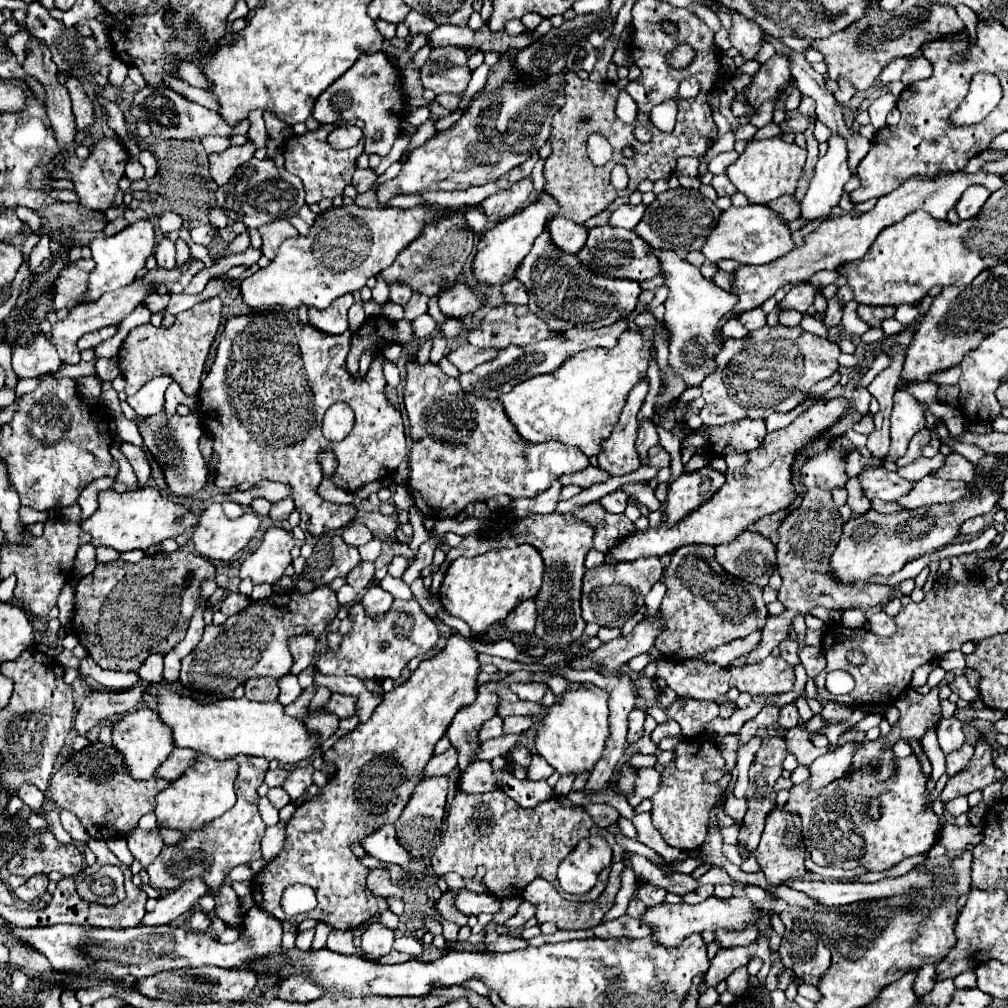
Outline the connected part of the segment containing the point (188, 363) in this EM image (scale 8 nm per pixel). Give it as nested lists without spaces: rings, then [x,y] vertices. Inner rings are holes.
[[[214,297],[180,313],[176,317],[176,323],[168,329],[164,327],[156,329],[150,323],[144,323],[132,329],[118,351],[118,363],[126,379],[126,389],[124,389],[126,395],[134,395],[142,385],[146,385],[150,379],[158,375],[170,375],[182,387],[184,393],[198,393],[200,375],[208,357],[210,345],[216,337],[220,317],[222,317],[222,301]]]

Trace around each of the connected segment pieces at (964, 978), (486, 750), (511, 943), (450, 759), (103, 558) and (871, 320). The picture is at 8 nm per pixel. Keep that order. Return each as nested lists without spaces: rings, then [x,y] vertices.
[[[966,971],[962,975],[958,975],[954,979],[956,989],[964,989],[964,987],[976,987],[976,973],[974,971]]]
[[[524,733],[502,735],[502,737],[496,737],[496,739],[490,739],[490,741],[482,741],[482,745],[478,747],[478,753],[476,753],[476,761],[492,761],[498,755],[506,755],[510,751],[510,747],[514,743],[518,743],[522,737],[524,737]]]
[[[508,935],[498,937],[494,943],[486,945],[488,953],[498,953],[498,951],[514,951],[514,949],[524,949],[524,939],[514,939]]]
[[[450,747],[442,755],[434,755],[426,767],[424,767],[424,777],[436,777],[436,775],[448,775],[456,769],[456,751]]]
[[[98,547],[98,549],[96,549],[96,561],[98,561],[98,563],[116,561],[118,557],[120,557],[120,553],[114,551],[114,549],[108,549],[108,547]]]
[[[858,305],[858,317],[866,321],[870,327],[878,327],[884,319],[894,315],[894,307],[870,307],[870,305]]]

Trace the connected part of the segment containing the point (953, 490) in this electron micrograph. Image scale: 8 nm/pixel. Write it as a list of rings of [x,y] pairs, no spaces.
[[[928,475],[916,481],[912,489],[908,491],[908,495],[896,499],[896,503],[904,505],[904,509],[916,509],[922,505],[932,505],[932,503],[952,503],[954,499],[960,499],[968,491],[970,489],[966,489],[964,481],[946,483],[944,479]]]

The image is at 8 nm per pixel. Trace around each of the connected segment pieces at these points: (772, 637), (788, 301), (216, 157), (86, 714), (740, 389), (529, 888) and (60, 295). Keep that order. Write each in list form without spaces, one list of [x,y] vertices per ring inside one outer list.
[[[810,489],[806,491],[802,503],[798,509],[794,509],[788,519],[780,527],[780,543],[778,543],[778,569],[782,575],[782,587],[778,591],[778,601],[784,605],[782,615],[768,615],[766,625],[762,627],[762,639],[752,649],[748,655],[734,659],[728,669],[748,665],[762,661],[764,657],[770,655],[770,651],[788,637],[788,627],[792,627],[792,617],[796,615],[806,615],[810,613],[816,605],[826,607],[826,609],[850,609],[858,607],[862,611],[868,611],[870,607],[878,603],[888,603],[894,595],[896,589],[888,585],[870,585],[870,583],[836,583],[836,575],[830,567],[830,557],[840,541],[842,535],[842,517],[838,507],[832,501],[832,495],[822,489]]]
[[[810,281],[800,283],[800,285],[792,287],[792,291],[784,297],[784,301],[782,301],[778,307],[780,307],[780,309],[784,309],[784,307],[794,307],[796,311],[804,313],[804,311],[814,303],[814,297],[816,297],[818,291],[820,291],[820,289],[814,287]]]
[[[248,141],[242,147],[228,147],[222,153],[212,153],[210,159],[210,177],[214,179],[216,185],[224,185],[230,181],[238,165],[248,163],[254,155],[254,145]]]
[[[134,685],[126,691],[114,693],[114,691],[92,691],[88,693],[86,701],[82,703],[80,711],[76,713],[74,727],[78,735],[88,733],[98,721],[114,715],[114,713],[128,713],[132,707],[142,701],[142,697],[148,693],[150,685]]]
[[[764,325],[758,331],[750,331],[742,339],[728,339],[724,347],[714,355],[716,369],[702,381],[702,397],[706,405],[700,411],[700,419],[704,425],[724,425],[738,419],[766,419],[772,413],[786,413],[792,411],[796,405],[804,401],[810,387],[818,381],[830,377],[838,369],[838,355],[840,347],[830,343],[824,337],[804,331],[800,325],[786,327],[786,325]]]
[[[614,863],[612,865],[612,873],[610,873],[610,879],[608,879],[608,885],[606,885],[606,891],[594,901],[594,903],[574,903],[574,901],[566,901],[560,897],[560,893],[550,885],[546,883],[544,879],[534,879],[526,885],[526,889],[522,891],[522,899],[524,901],[530,901],[534,907],[536,907],[536,919],[540,923],[546,923],[546,921],[554,921],[558,925],[558,929],[592,929],[596,925],[600,925],[602,921],[602,915],[614,905],[614,899],[616,899],[616,893],[620,891],[620,873],[624,871],[624,863]]]
[[[78,259],[68,263],[52,283],[52,301],[54,309],[74,307],[74,299],[86,291],[88,273],[94,269],[92,259]]]

